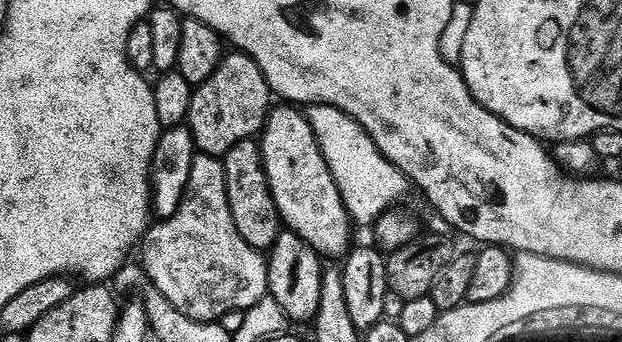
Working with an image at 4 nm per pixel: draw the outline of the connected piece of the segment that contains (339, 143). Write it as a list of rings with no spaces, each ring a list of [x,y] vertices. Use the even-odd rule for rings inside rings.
[[[310,106],[307,118],[315,137],[319,141],[319,149],[331,169],[341,194],[343,205],[347,209],[350,220],[354,224],[376,224],[408,191],[411,184],[403,172],[398,171],[387,157],[371,141],[371,137],[351,117],[347,117],[334,107]]]

